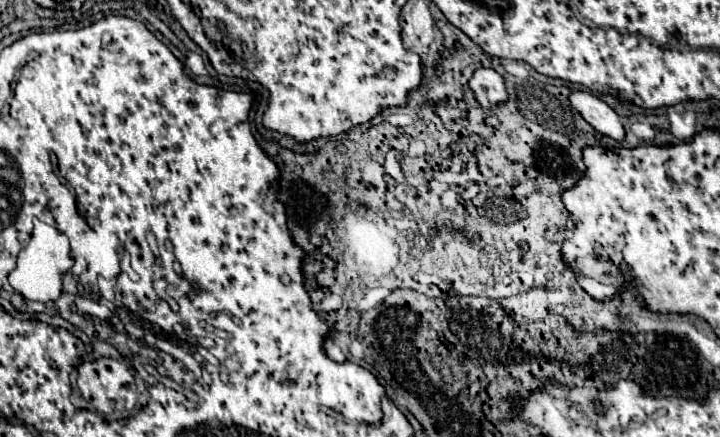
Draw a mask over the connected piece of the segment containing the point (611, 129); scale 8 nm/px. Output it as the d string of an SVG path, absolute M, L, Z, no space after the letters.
M571 91L571 105L581 113L581 117L591 123L601 135L607 135L615 141L625 139L625 129L619 115L599 97L585 91Z

